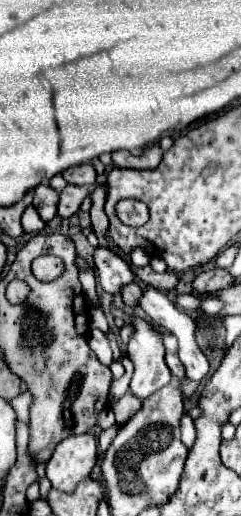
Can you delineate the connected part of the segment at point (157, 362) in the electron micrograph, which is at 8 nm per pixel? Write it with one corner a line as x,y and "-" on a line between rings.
133,315
127,323
133,327
131,339
127,343
127,357
135,365
131,393
143,401
171,381
171,371
165,365
163,333
137,315

